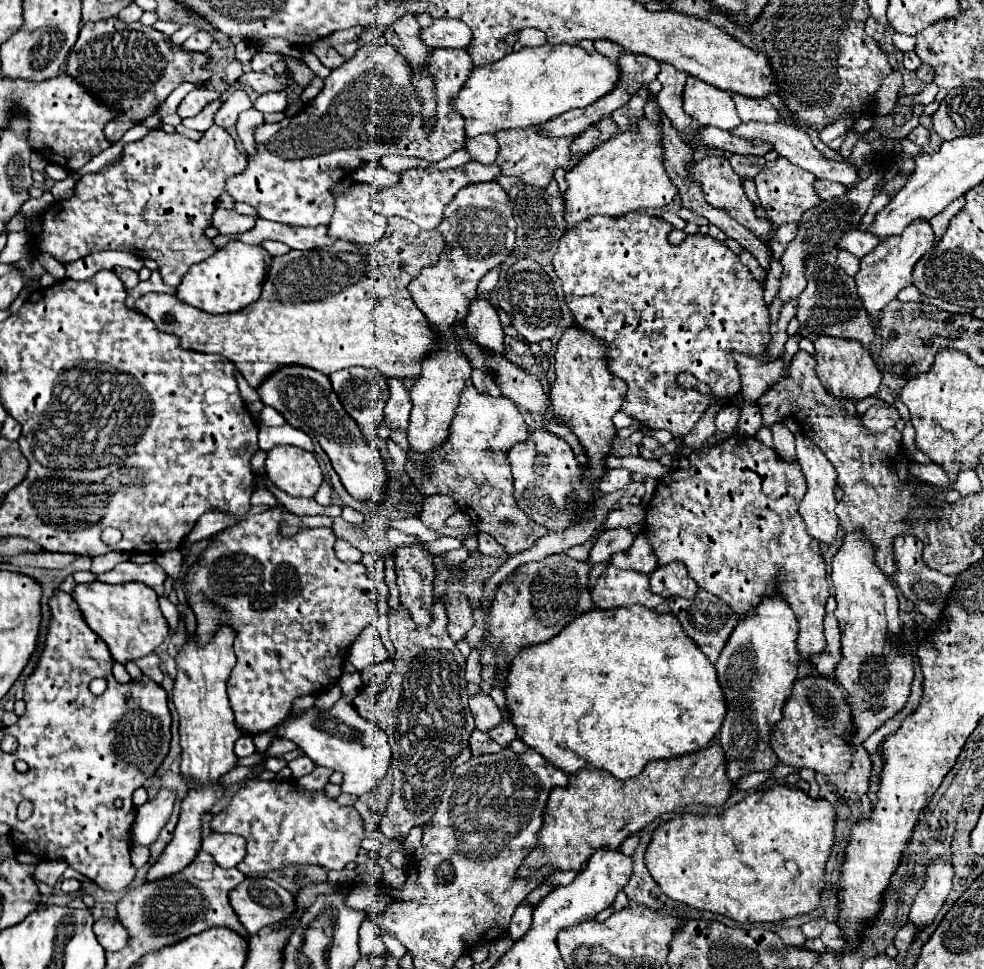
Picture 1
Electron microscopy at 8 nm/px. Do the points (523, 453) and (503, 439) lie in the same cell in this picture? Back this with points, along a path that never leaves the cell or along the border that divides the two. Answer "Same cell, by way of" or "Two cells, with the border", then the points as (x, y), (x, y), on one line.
Two cells, with the border (530, 430), (529, 438), (516, 444), (508, 454), (514, 483), (514, 496), (519, 509), (526, 513), (529, 519), (548, 529)

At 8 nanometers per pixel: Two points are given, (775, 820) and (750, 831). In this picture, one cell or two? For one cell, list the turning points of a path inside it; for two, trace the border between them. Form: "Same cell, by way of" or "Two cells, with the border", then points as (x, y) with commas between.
Same cell, by way of (778, 822)

